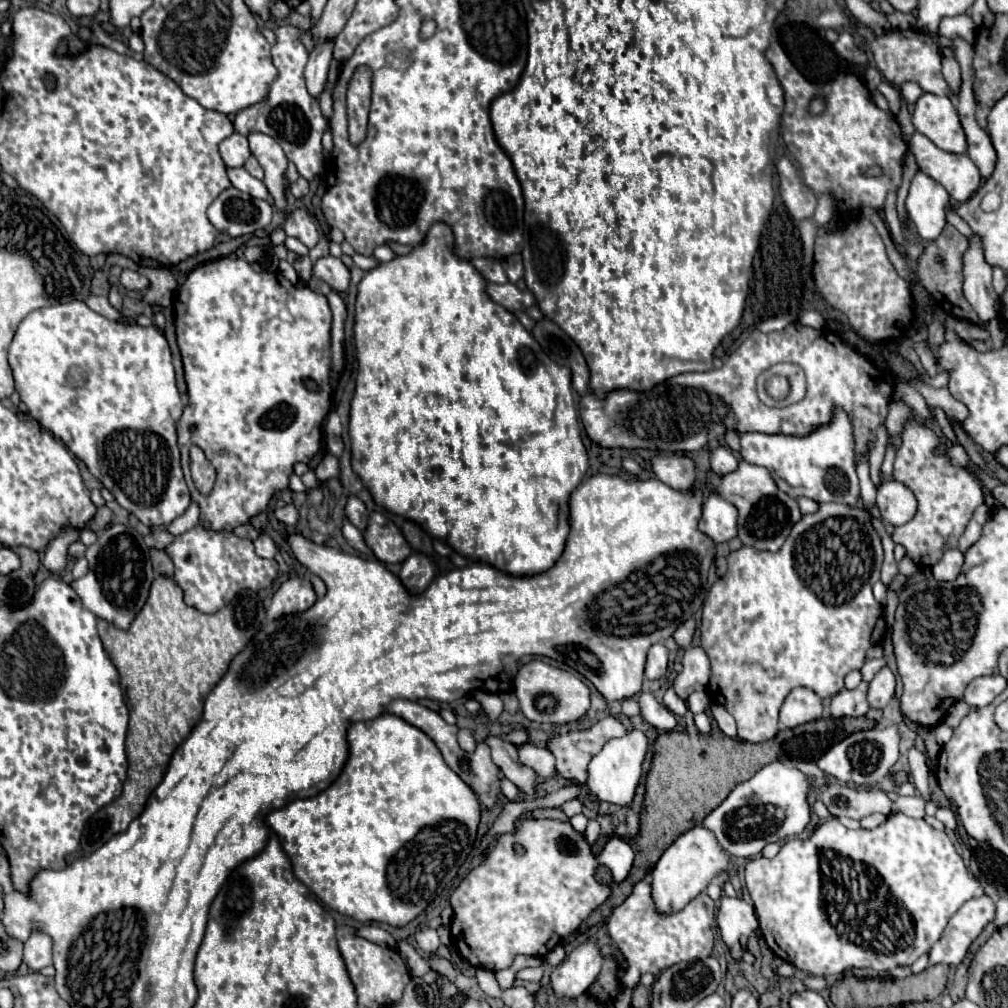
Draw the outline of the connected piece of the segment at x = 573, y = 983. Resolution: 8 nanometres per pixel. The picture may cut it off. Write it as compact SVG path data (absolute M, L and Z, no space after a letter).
M585 941L575 947L559 967L553 969L551 985L559 997L577 999L597 979L601 965L601 947L595 941Z

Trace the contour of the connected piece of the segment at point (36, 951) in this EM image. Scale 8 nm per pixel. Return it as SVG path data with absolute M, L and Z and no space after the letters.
M33 931L31 937L25 941L25 965L29 965L33 971L39 971L53 963L51 959L51 947L53 941L43 931Z

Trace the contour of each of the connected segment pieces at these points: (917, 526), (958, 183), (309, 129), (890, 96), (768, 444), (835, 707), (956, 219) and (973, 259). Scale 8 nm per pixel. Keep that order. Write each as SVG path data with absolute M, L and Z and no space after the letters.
M919 419L909 421L903 429L893 465L893 479L913 491L919 507L909 523L895 527L891 537L895 543L907 549L905 555L915 565L923 567L935 565L945 551L957 547L957 541L973 517L973 511L983 503L983 489L967 471L955 467L947 457L933 455L933 449L939 447L937 439L939 437Z
M917 131L911 137L909 149L917 159L919 171L941 183L951 199L963 203L979 189L981 175L967 153L947 153Z
M283 25L283 27L275 29L275 35L277 35L277 43L273 45L271 55L273 55L273 65L279 71L279 77L273 81L271 91L265 101L251 105L235 115L233 127L241 135L249 135L249 133L257 131L257 133L265 133L265 135L273 137L285 151L287 159L297 165L299 175L305 177L307 181L311 181L323 169L325 155L323 155L323 147L321 147L321 137L325 133L327 121L321 115L319 101L313 99L305 87L303 69L305 69L309 53L307 53L305 45L299 41L299 29L293 25Z
M881 81L881 85L879 85L877 89L879 89L879 91L883 93L883 97L889 101L891 113L897 115L897 113L899 113L899 91L897 91L891 83L887 83L887 81Z
M841 409L835 411L831 425L819 427L807 437L743 433L741 435L741 457L743 461L761 465L769 469L773 475L781 477L789 485L789 487L781 487L787 495L809 497L817 503L841 503L849 507L855 507L859 501L859 479L855 473L853 429L851 429L849 417Z
M861 683L859 687L845 691L841 689L837 695L833 695L829 713L831 717L863 717L869 711L869 703L865 699L867 695L867 683Z
M947 211L947 223L949 223L949 225L953 225L959 233L963 233L963 235L971 241L971 237L973 237L971 227L969 227L969 225L967 225L967 223L965 223L965 221L955 213L955 211Z
M973 237L965 253L965 283L963 293L975 313L981 319L981 325L987 325L999 313L999 297L991 285L991 267L981 255L981 241Z

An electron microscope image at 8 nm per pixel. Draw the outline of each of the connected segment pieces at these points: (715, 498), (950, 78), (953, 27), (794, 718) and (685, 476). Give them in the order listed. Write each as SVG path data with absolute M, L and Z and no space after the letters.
M713 491L703 505L699 529L715 543L733 539L737 535L737 507L725 501L717 491Z
M943 47L941 49L941 55L943 55L943 75L951 87L953 93L959 91L959 85L961 85L961 69L959 69L959 63L953 55L953 51L949 47Z
M963 13L963 15L943 19L939 25L939 35L949 39L965 39L967 43L973 45L973 29L975 29L973 19Z
M799 687L787 695L787 699L781 707L781 713L779 713L779 721L781 721L783 729L785 727L791 729L791 727L821 719L821 713L823 713L821 697L811 689Z
M657 455L651 459L651 469L659 481L673 489L687 491L695 481L695 463L687 455Z

